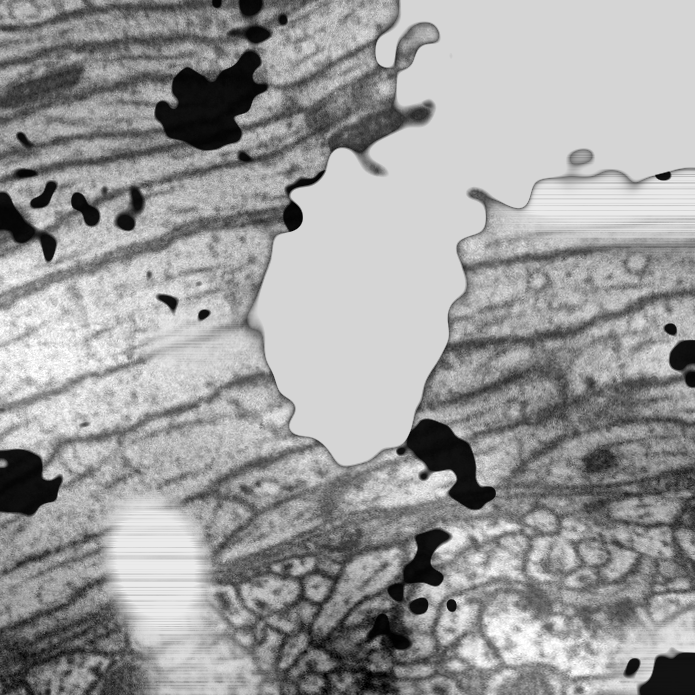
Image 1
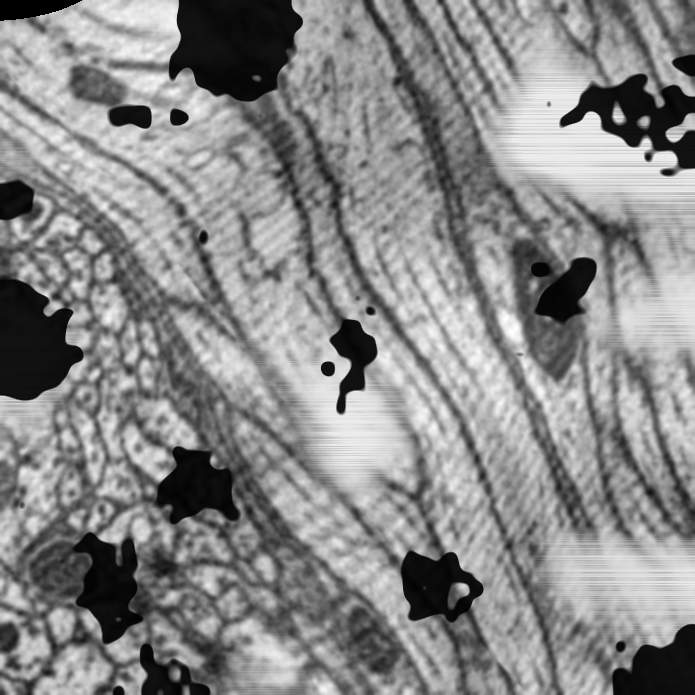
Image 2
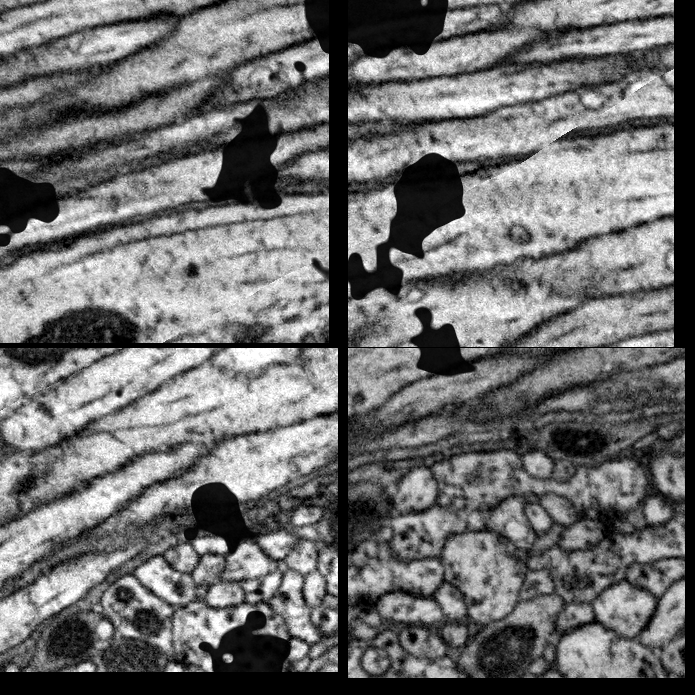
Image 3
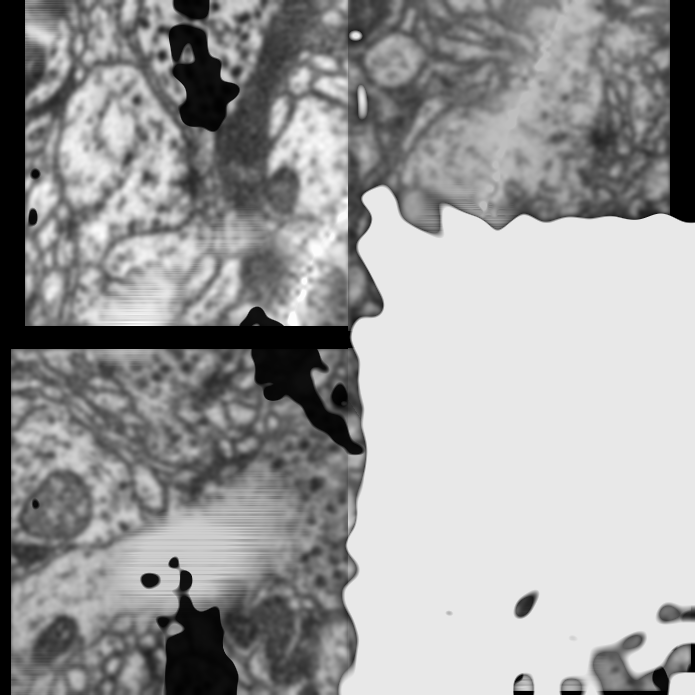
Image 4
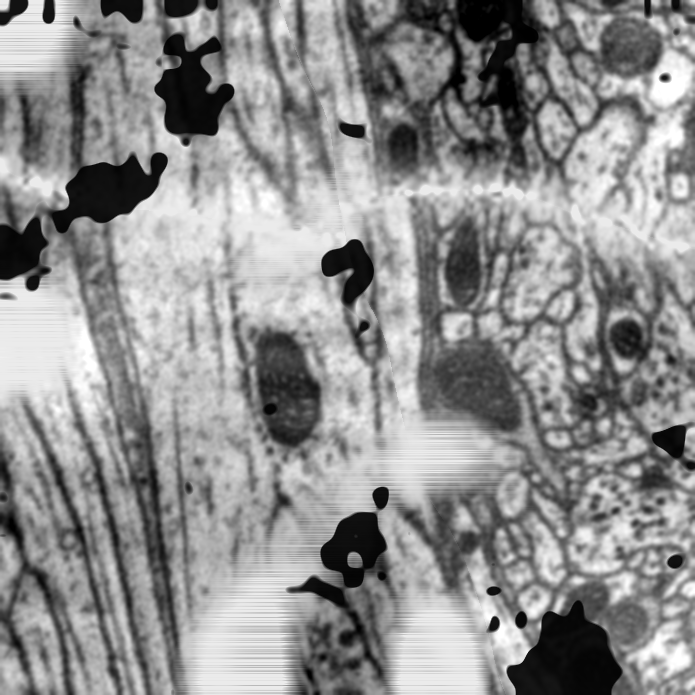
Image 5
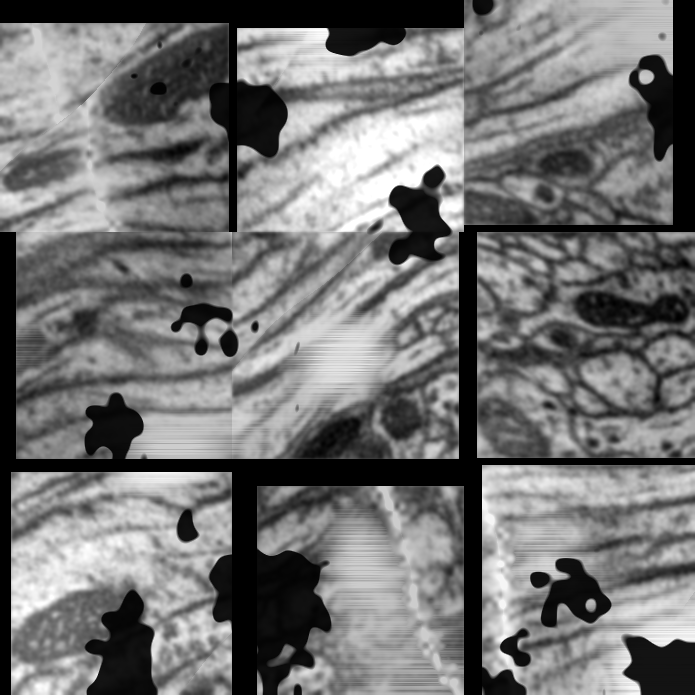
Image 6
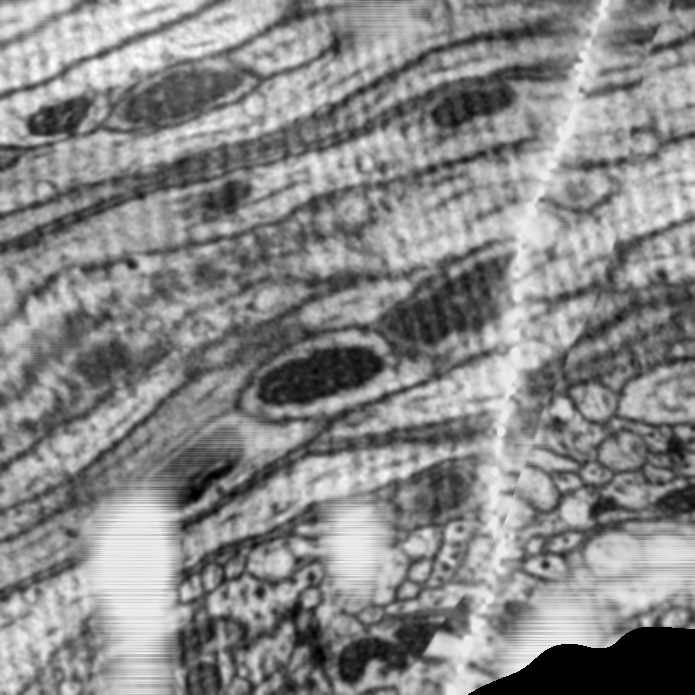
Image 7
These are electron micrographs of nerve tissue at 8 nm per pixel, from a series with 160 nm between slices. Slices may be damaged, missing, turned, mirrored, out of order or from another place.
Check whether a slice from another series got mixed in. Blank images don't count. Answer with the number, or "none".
4

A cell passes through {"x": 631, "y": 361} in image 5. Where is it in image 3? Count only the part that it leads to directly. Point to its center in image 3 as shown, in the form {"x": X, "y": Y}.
{"x": 418, "y": 642}

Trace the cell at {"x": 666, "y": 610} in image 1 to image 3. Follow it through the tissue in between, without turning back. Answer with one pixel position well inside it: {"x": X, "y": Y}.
{"x": 654, "y": 578}

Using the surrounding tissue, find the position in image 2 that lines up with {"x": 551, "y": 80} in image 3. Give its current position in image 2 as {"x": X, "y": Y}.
{"x": 634, "y": 486}

